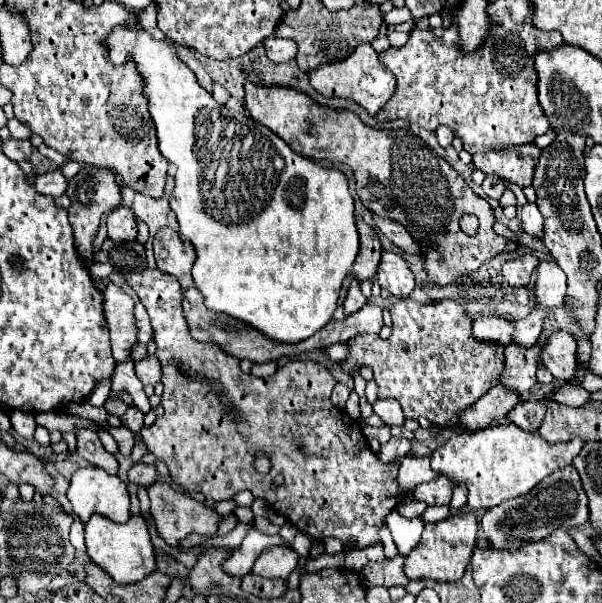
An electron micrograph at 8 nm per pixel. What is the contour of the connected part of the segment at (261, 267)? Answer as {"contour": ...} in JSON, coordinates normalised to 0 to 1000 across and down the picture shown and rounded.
{"contour":[[[231,38],[224,45],[214,41],[194,41],[188,45],[184,58],[174,65],[174,78],[181,85],[181,98],[188,108],[204,108],[211,101],[221,101],[228,111],[228,121],[238,131],[238,158],[248,167],[248,187],[254,194],[254,204],[261,211],[261,227],[264,227],[264,250],[267,257],[294,277],[291,287],[291,313],[284,323],[284,347],[294,357],[297,367],[297,396],[311,400],[324,410],[327,430],[321,439],[321,469],[334,483],[341,496],[341,509],[357,516],[357,519],[374,519],[384,522],[407,539],[427,546],[434,556],[440,556],[450,566],[460,569],[497,569],[537,546],[547,529],[553,526],[553,516],[560,512],[560,496],[563,496],[563,479],[570,463],[576,459],[583,439],[590,436],[590,426],[596,420],[596,393],[593,393],[593,376],[590,376],[590,343],[586,343],[586,327],[580,320],[580,303],[576,294],[566,284],[543,284],[523,274],[517,264],[507,264],[483,250],[483,244],[463,231],[453,217],[447,217],[440,207],[427,204],[424,197],[404,191],[397,201],[387,201],[370,191],[370,181],[354,181],[344,184],[344,151],[331,144],[327,131],[307,104],[291,91],[291,78],[281,68],[257,68]]]}

